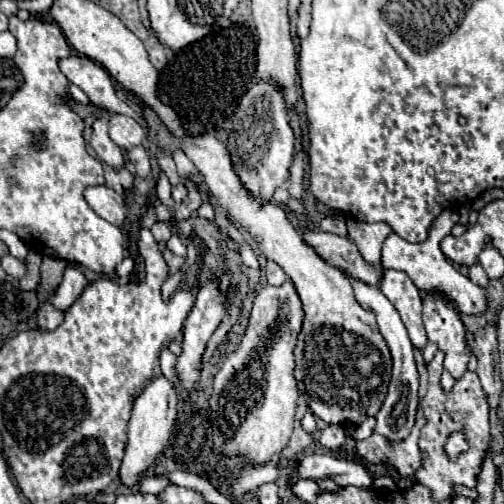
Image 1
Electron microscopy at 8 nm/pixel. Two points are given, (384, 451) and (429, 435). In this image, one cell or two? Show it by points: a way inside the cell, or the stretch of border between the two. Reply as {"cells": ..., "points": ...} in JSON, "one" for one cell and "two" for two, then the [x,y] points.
{"cells":"two","points":[[420,468],[420,466],[423,465],[422,453],[419,449],[420,430],[422,430],[422,428],[426,425],[427,422],[427,419],[424,417]]}

